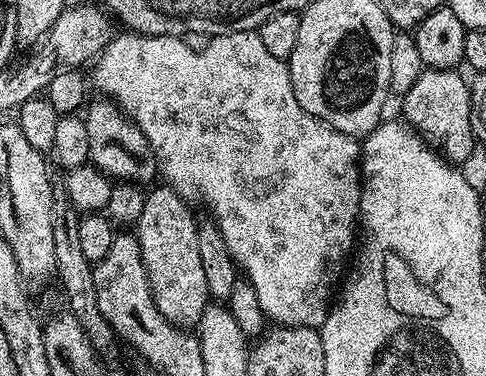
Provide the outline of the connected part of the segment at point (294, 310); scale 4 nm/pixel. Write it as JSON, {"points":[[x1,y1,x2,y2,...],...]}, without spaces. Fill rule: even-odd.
{"points":[[234,31,233,33,225,33,224,35,217,35,206,40,207,43,203,48,198,51,195,47,190,47,186,38,177,35,136,35,134,33,122,33,123,35,116,34,107,42,101,54,94,60,93,68,95,67,95,83,93,79,93,87,95,87,100,96,106,97,111,102,117,104,123,113,130,117,133,122,141,129,141,133,145,133,145,137,149,141,151,151,155,154,155,161,157,164,158,174,161,176,162,182,168,187,172,187,179,196,186,200,188,204,195,205,195,202,200,199,205,206,211,210,210,218,221,229,221,237,225,239,225,245,231,258,235,261,235,266,240,272,249,280,253,285,253,293,257,293,257,301,261,305,263,314,267,316,272,324,282,325,284,327,313,327,316,329,322,328,323,323,327,320,327,312,333,306,333,298,331,294,336,294,337,288,340,286,341,280,345,275,345,268,348,266,347,254,352,254,353,248,357,243,357,220,359,218,359,192,361,190,361,147,352,136,341,133,337,129,333,129,328,123,322,123,317,117,313,117,305,109,301,109,301,105,297,101,297,97,293,93,293,85,291,84,291,69,284,60,273,57,273,53,269,53,265,49,265,45,261,41,258,31]]}

